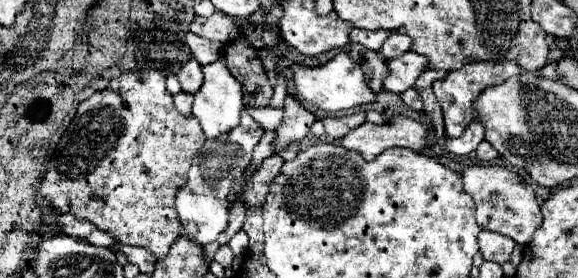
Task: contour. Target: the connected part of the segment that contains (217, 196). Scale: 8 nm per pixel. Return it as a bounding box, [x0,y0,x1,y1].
[177,110,263,246]

